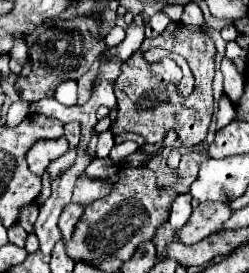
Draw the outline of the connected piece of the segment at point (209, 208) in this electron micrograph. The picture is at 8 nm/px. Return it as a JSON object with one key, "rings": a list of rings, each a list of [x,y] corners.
{"rings":[[[226,202],[198,204],[186,226],[180,230],[178,240],[184,244],[196,244],[198,240],[218,232],[230,216],[232,216],[232,208]]]}

